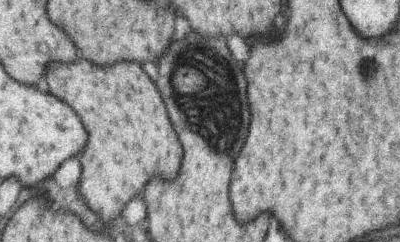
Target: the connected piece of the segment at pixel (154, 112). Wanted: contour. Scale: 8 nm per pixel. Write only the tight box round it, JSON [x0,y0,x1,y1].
[48,61,182,223]

